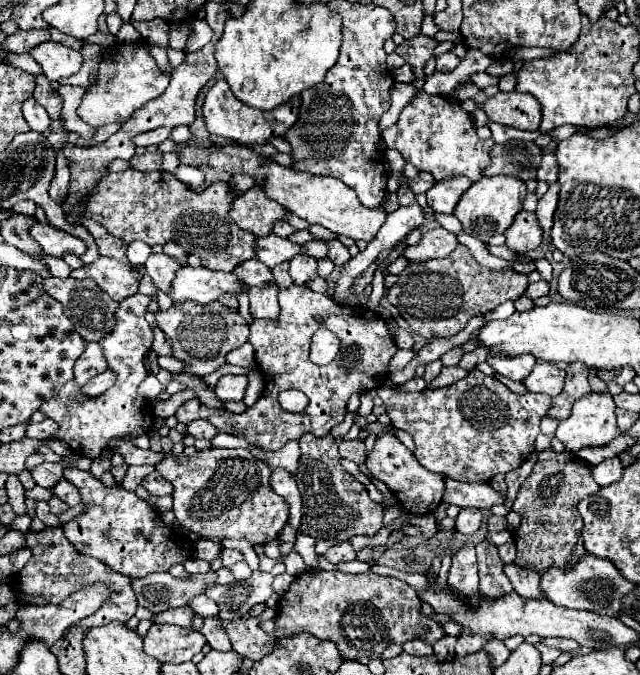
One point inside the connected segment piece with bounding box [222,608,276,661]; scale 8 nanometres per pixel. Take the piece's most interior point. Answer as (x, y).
(247, 638)

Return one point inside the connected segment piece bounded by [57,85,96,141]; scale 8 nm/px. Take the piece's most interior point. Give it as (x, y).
(72, 95)

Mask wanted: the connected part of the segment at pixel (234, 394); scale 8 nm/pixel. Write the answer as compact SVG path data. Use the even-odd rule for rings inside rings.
M224 375L220 377L220 381L216 383L214 391L222 401L240 401L244 397L246 391L246 377L238 377L238 375Z

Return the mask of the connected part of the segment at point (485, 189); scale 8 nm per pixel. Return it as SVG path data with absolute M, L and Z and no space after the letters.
M482 177L480 181L472 183L472 187L460 197L454 215L464 227L464 233L488 243L492 235L504 233L514 217L522 211L522 201L526 197L528 189L526 183L522 183L516 177Z

